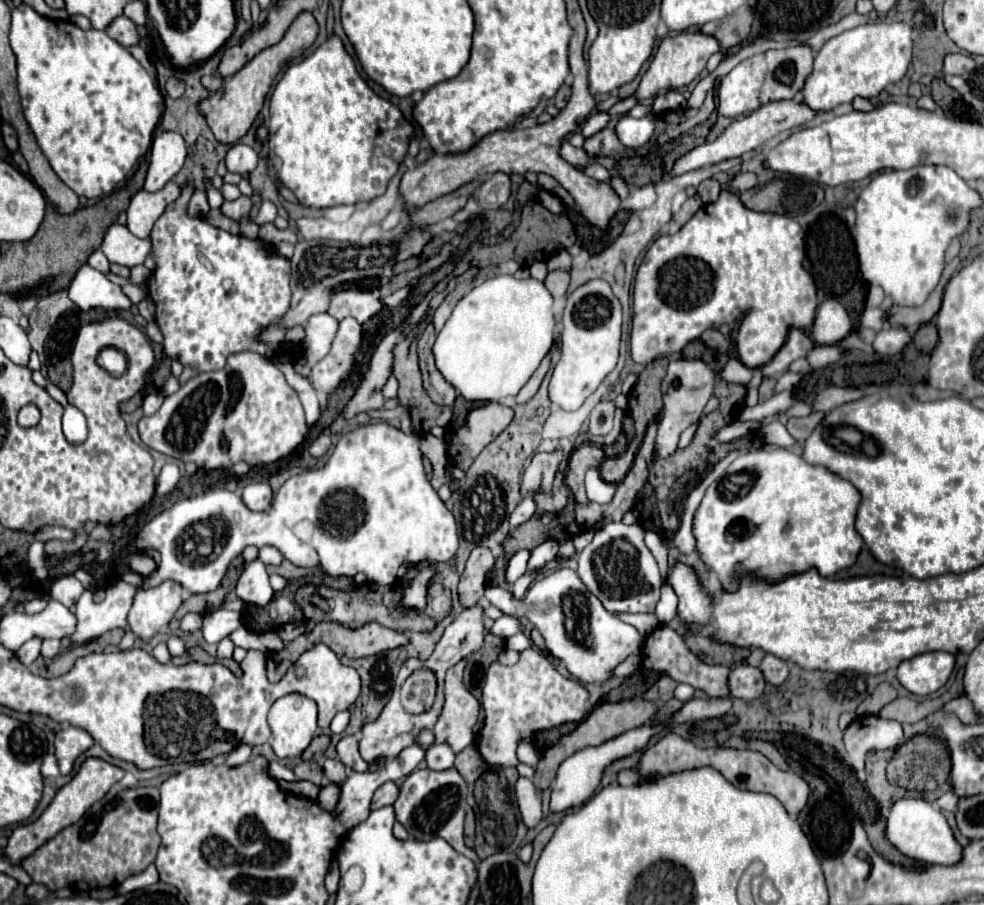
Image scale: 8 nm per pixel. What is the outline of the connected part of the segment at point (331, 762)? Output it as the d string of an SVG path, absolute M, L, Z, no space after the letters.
M326 759L324 761L324 775L330 783L340 785L346 779L346 767L340 759Z

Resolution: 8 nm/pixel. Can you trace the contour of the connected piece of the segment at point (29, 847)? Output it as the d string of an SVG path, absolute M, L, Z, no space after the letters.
M88 757L84 759L84 763L80 765L78 773L72 777L70 783L66 783L58 793L56 797L52 799L52 803L44 809L44 813L34 821L34 823L28 823L28 825L20 825L14 829L12 837L8 839L8 845L6 845L6 859L12 861L12 863L20 863L26 855L30 855L32 851L36 851L42 843L46 843L48 839L52 839L58 831L62 831L64 827L76 823L90 805L94 805L98 799L102 799L108 789L112 787L112 783L118 783L120 779L124 777L124 769L112 765L112 763L106 763L98 757Z

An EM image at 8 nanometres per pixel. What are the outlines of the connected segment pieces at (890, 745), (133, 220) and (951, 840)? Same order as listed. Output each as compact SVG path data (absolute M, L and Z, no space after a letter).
M878 715L856 717L844 731L844 745L850 755L850 765L862 783L866 781L866 755L878 749L896 749L902 743L906 743L902 723L888 721Z
M170 181L162 191L156 193L146 193L138 191L128 207L128 229L132 235L146 239L150 237L150 231L154 223L160 219L160 215L166 211L170 203L174 203L180 197L180 187Z
M900 799L890 811L886 837L900 853L926 865L956 865L962 861L964 847L954 837L954 831L948 825L946 817L938 809L938 805L928 803L924 799Z

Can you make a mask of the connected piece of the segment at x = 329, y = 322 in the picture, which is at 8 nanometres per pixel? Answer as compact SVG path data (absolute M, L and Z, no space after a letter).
M318 313L308 319L304 329L304 359L300 359L294 367L300 375L310 375L310 367L330 351L332 339L338 331L338 319L330 313Z

